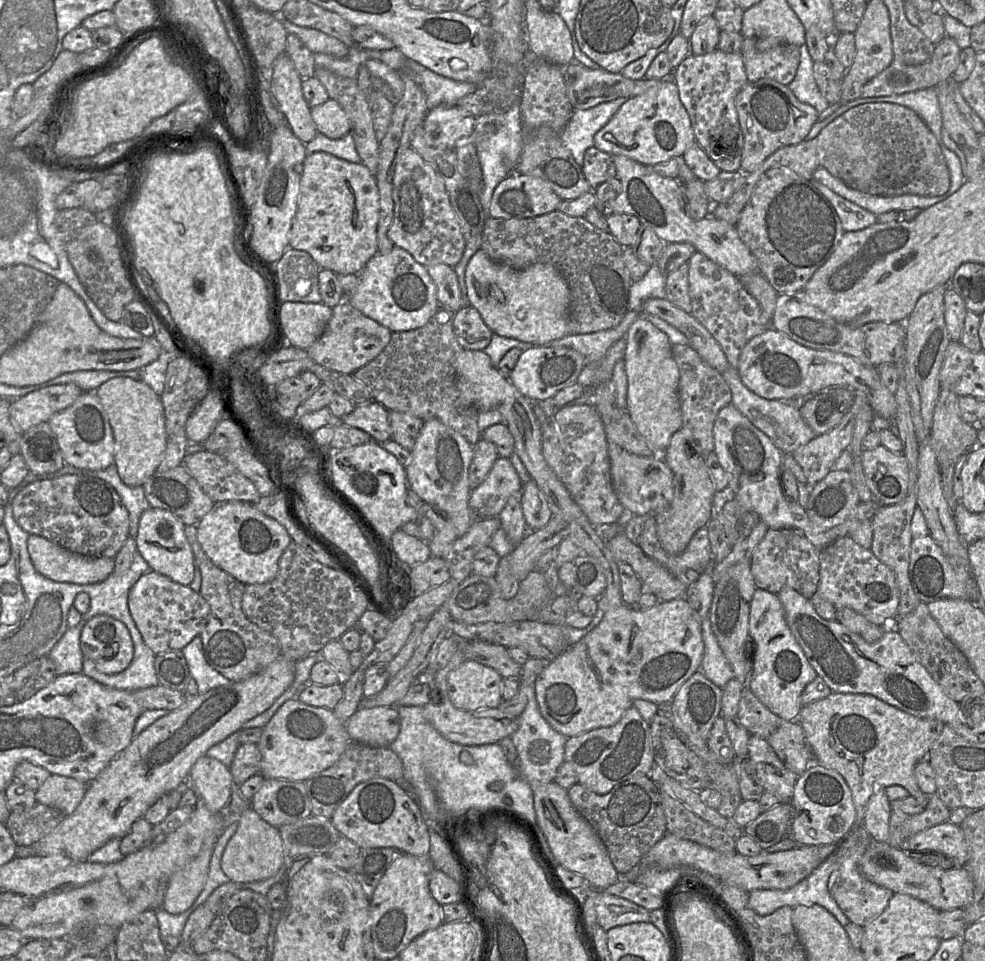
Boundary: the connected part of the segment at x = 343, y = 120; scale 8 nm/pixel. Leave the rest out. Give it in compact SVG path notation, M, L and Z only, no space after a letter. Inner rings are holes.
M329 98L325 103L311 108L312 120L317 132L330 139L338 139L351 131L351 121L336 101Z

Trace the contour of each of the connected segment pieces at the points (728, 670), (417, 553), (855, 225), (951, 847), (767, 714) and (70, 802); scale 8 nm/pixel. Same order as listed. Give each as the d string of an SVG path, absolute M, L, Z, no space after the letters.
M709 616L701 622L704 654L699 670L715 685L723 688L734 678L734 672L712 631Z
M399 528L392 535L391 547L401 564L415 566L431 557L427 542L429 541L410 536Z
M814 181L814 186L830 201L845 232L859 231L877 223L877 216Z
M950 821L915 834L900 849L917 855L943 854L952 860L955 867L964 867L969 859L969 845L962 828Z
M744 685L741 691L737 718L750 735L755 734L764 739L767 739L783 721L772 713L747 685Z
M51 774L35 791L38 803L53 807L64 815L74 812L80 804L87 784L74 778Z

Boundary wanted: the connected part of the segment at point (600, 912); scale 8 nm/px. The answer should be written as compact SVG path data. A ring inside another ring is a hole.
M597 891L595 899L597 923L603 930L636 923L650 922L650 911L630 900Z

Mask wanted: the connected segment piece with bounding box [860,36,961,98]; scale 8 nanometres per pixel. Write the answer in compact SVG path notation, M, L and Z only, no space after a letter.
M946 36L935 45L932 57L922 64L906 65L893 60L885 70L862 87L860 98L902 95L908 92L936 87L942 82L948 82L951 80L952 74L957 67L960 52L961 50L956 42Z

